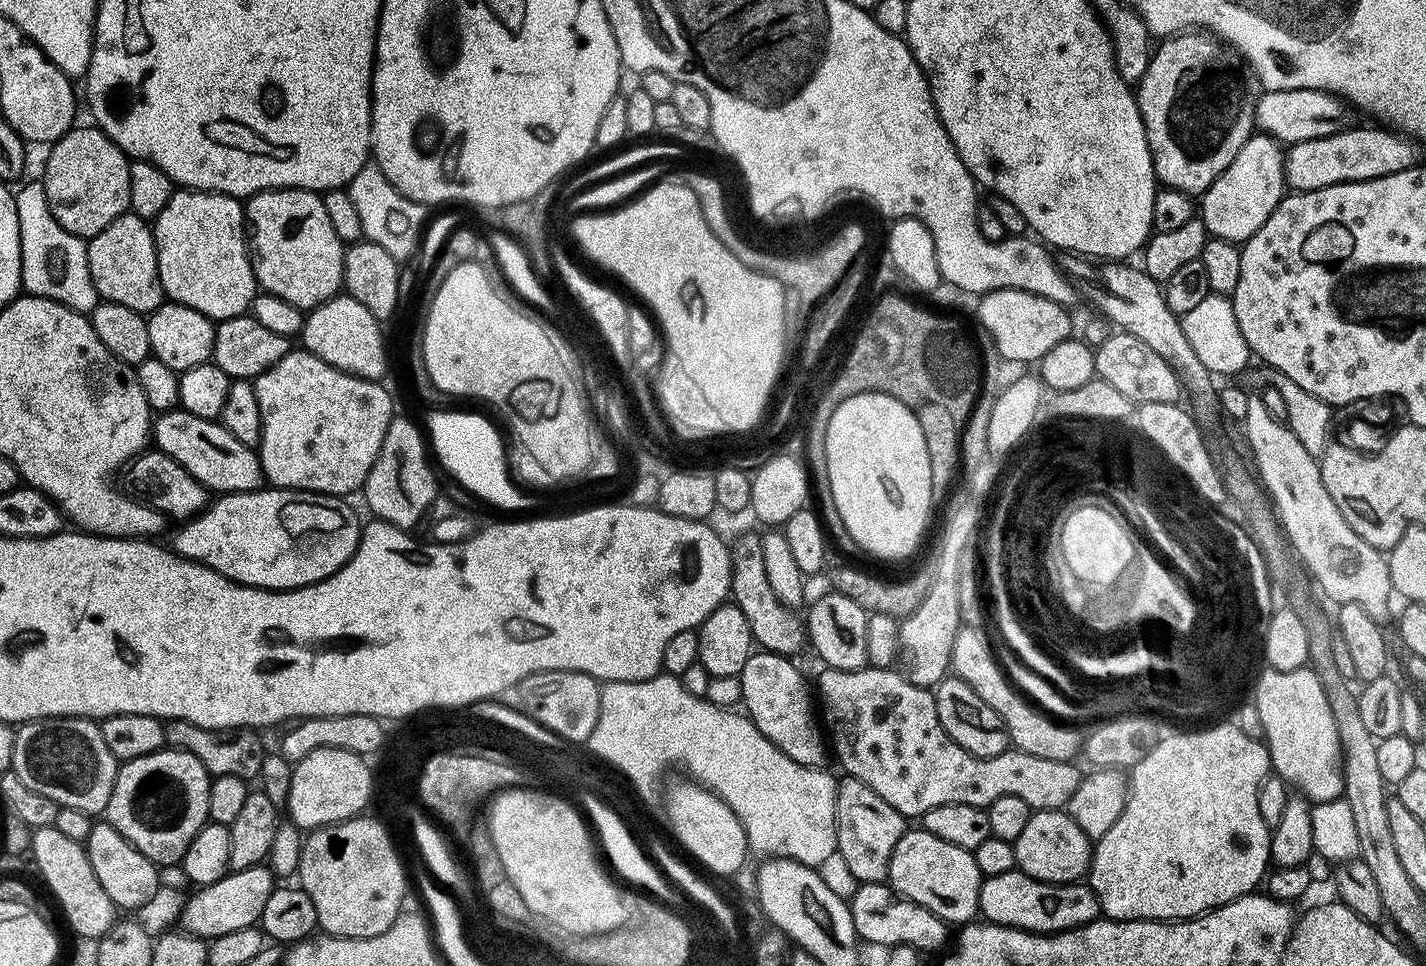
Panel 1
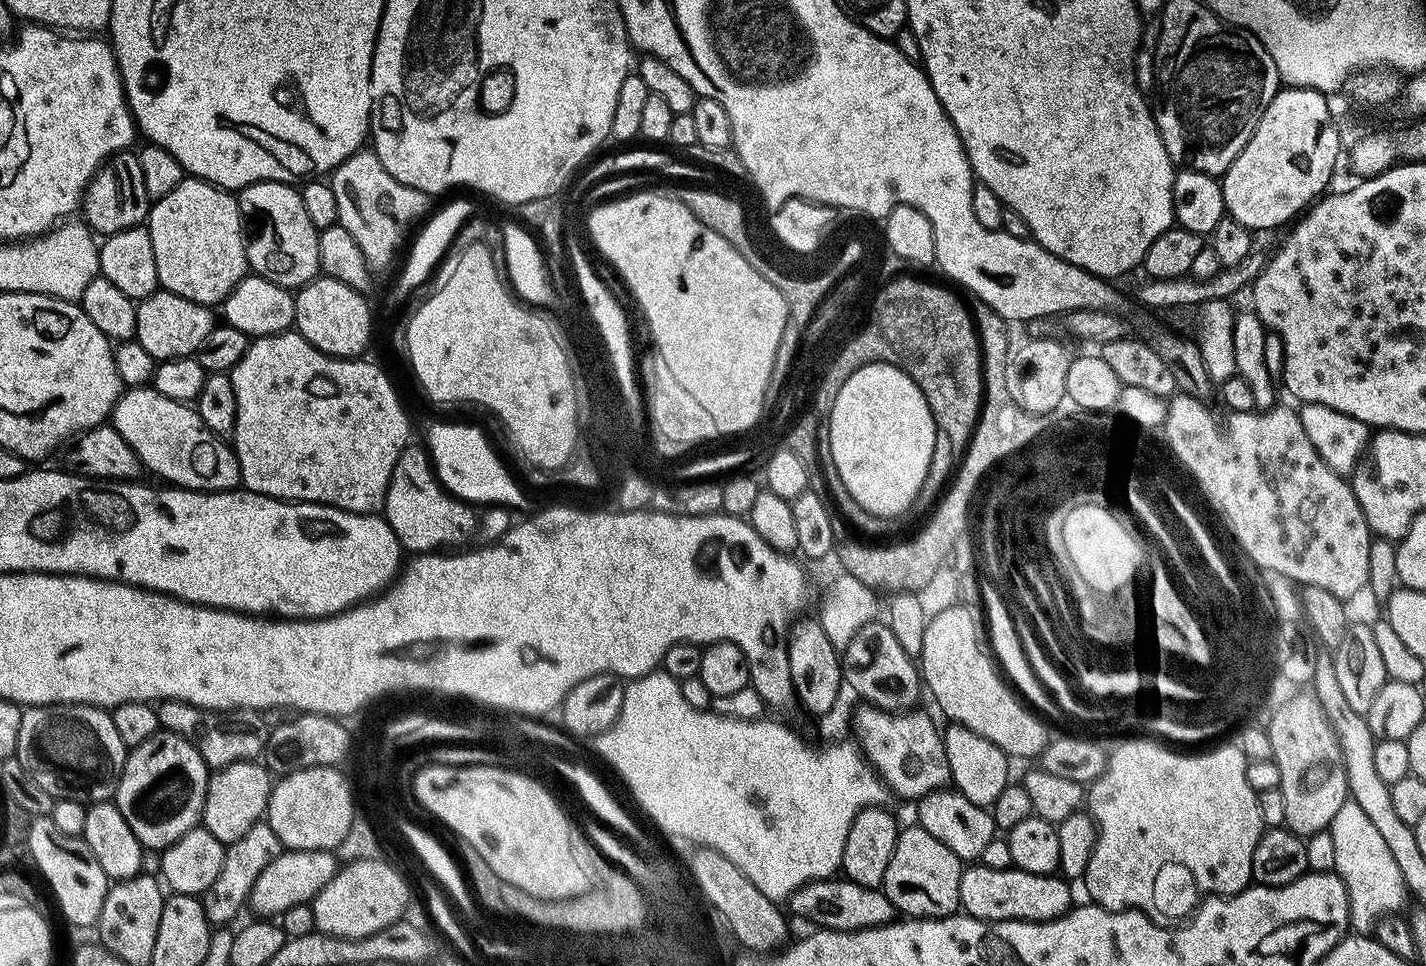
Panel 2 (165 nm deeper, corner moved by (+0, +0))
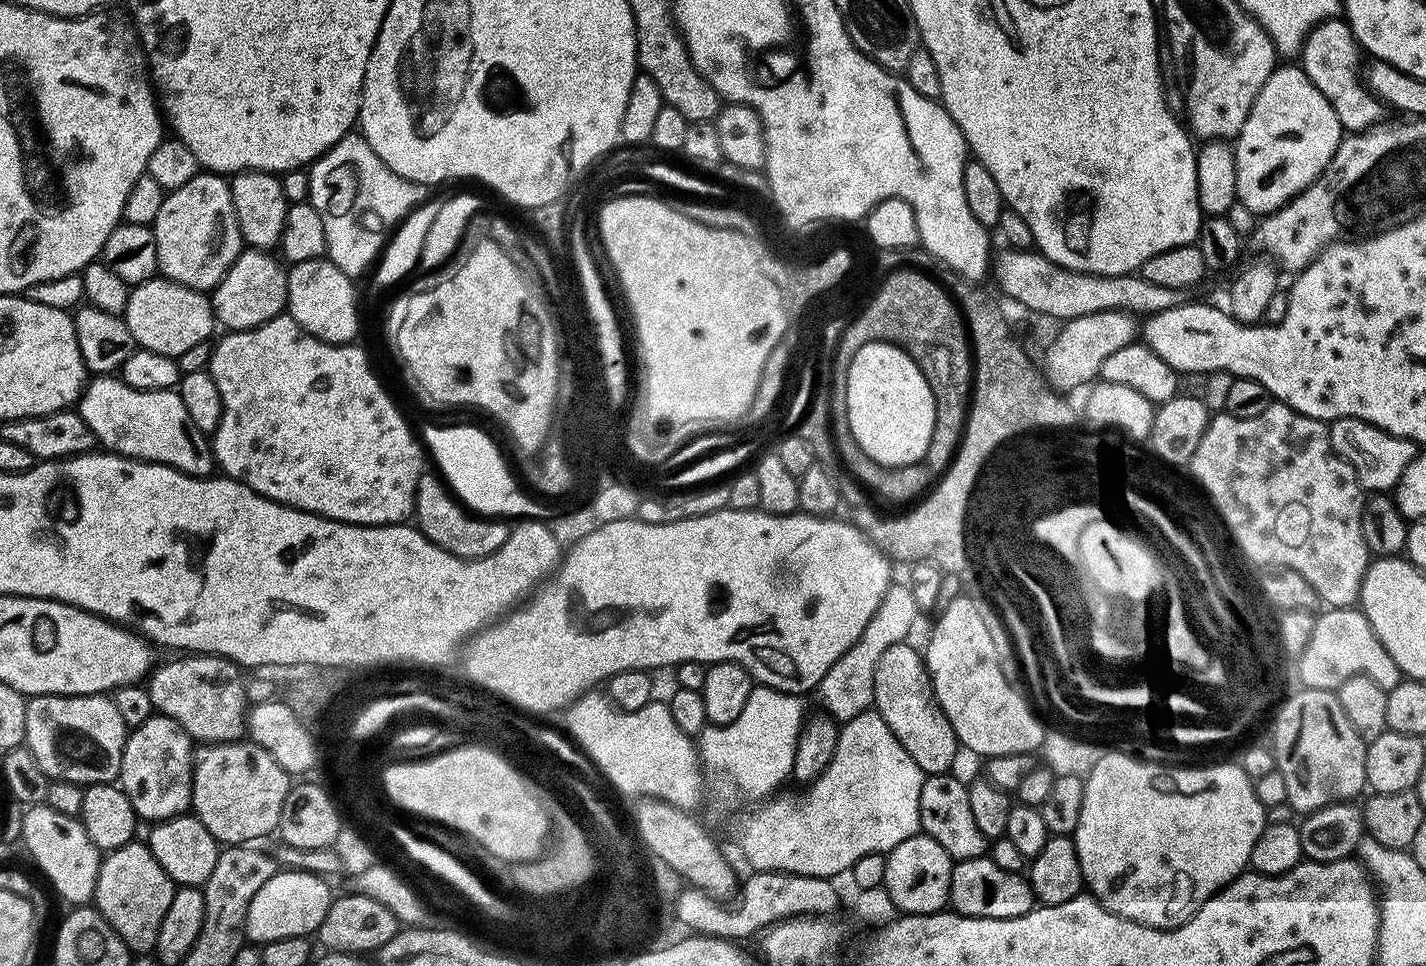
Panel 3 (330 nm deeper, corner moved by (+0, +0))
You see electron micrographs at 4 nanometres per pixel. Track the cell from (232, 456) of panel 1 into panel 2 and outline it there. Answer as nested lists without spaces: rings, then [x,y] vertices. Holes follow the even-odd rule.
[[[152,387],[128,388],[121,395],[114,406],[110,417],[112,427],[122,434],[122,438],[138,454],[141,465],[148,468],[156,476],[161,476],[161,481],[178,488],[189,488],[191,492],[230,492],[241,487],[240,467],[236,461],[236,453],[228,448],[221,437],[216,436],[202,422],[195,407],[179,404],[170,398],[162,398],[162,394],[155,392]]]

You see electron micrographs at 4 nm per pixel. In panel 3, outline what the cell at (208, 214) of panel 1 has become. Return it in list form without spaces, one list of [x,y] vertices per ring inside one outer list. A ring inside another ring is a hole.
[[[207,170],[190,178],[186,186],[178,186],[178,190],[165,195],[154,231],[159,271],[167,279],[188,288],[215,288],[242,251],[242,237],[236,212],[232,208],[229,181],[223,175]]]

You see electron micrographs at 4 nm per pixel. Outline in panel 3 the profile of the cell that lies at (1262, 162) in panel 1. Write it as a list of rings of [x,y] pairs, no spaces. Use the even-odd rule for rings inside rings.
[[[1273,68],[1234,141],[1237,201],[1255,214],[1277,212],[1319,178],[1334,158],[1341,139],[1334,107],[1304,69]]]

